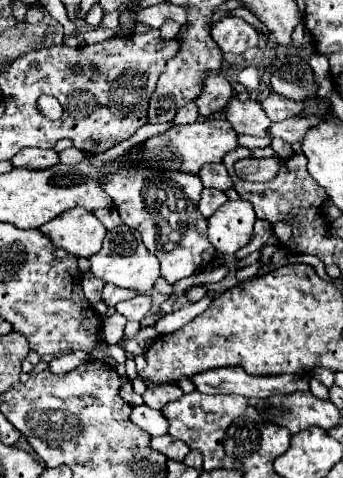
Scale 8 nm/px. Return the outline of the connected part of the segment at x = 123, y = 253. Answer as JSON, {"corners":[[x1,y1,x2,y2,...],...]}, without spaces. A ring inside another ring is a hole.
{"corners":[[118,225,112,231,108,231,104,237,102,249,90,257,90,263,92,263,90,271,98,279,112,283,112,285,118,285,118,287,134,289,138,293,152,291,154,281,160,277,160,265,158,265,156,257,144,247,140,233,128,225]]}

